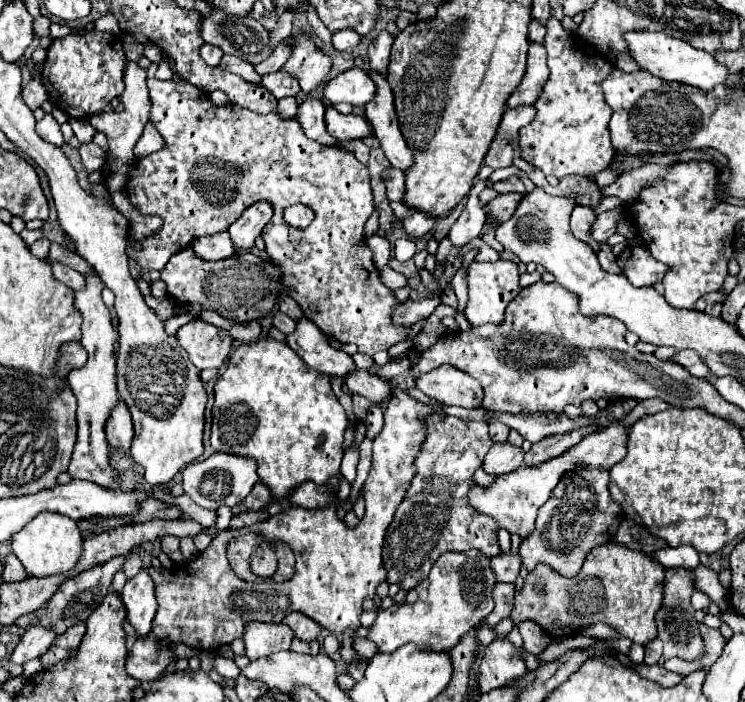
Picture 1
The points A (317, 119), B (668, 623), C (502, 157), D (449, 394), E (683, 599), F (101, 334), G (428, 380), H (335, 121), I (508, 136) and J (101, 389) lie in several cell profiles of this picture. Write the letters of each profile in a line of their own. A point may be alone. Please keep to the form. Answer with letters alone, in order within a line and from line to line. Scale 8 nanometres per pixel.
A
B E
C I
D G
F J
H

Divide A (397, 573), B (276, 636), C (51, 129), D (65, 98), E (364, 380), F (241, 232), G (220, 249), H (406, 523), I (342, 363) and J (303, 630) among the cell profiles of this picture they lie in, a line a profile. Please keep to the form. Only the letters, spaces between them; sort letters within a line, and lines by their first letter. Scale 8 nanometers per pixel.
A H
B
C
D
E
F
G
I
J

